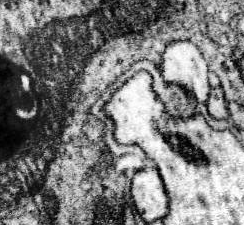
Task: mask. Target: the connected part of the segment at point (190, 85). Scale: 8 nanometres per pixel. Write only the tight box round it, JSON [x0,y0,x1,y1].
[161,41,209,103]

